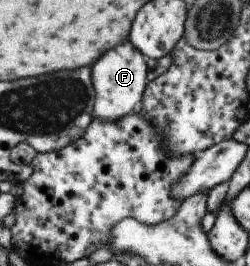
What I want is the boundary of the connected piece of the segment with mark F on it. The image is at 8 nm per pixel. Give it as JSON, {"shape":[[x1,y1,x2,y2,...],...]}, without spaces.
{"shape":[[128,41,109,48,100,58,97,58,91,65,91,83,95,92,93,104,93,118,98,117,100,121,117,121,135,112,136,104,141,102,143,90,147,83,147,59,141,52,138,52]]}

